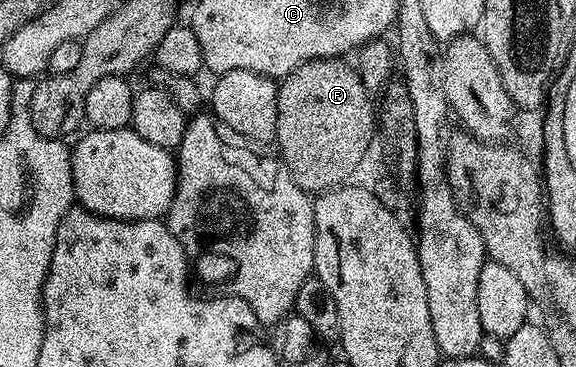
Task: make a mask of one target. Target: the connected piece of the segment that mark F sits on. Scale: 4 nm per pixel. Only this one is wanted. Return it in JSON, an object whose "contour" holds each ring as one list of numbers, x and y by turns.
{"contour":[[310,58,309,61,302,62,302,64,300,64,300,66,296,68,296,70,286,74,286,76,284,76,283,79,278,83,279,95,277,96,277,132,275,133,275,142,277,143,277,153,279,157,282,158,283,163,286,164,287,167,289,168,289,172,293,176,293,180,296,182,296,184,298,184,298,186,300,186,302,190,305,190,308,192,322,192,324,190,333,190,337,186,344,185,344,183,346,183,348,179,350,179,347,177,349,177,350,174,353,173,354,170,357,169,358,166,362,164,363,157,366,156,367,149,369,149,371,146,371,137,373,136,376,137,376,134,377,134,377,114,376,114,376,111,373,109,373,102,371,106,372,95,365,88,365,84,363,83,362,78,360,78,359,76,358,69,351,67,351,70,350,70,350,68,347,67,345,63,346,61,344,61,343,58]]}

